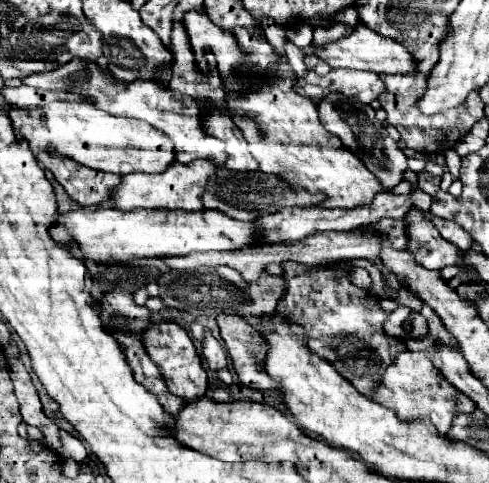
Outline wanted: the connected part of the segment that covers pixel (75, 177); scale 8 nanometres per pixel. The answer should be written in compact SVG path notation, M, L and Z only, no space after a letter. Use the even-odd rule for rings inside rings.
M59 159L55 179L63 185L67 195L83 207L105 203L109 199L109 191L121 181L119 175L93 171L73 163L71 159Z

